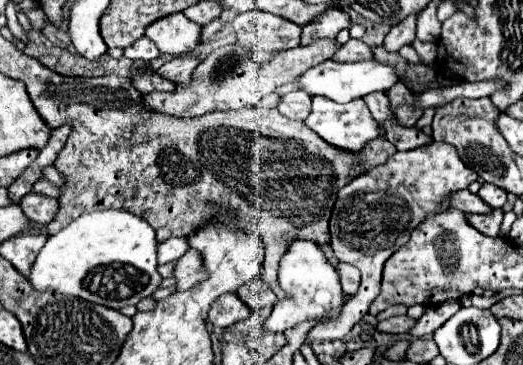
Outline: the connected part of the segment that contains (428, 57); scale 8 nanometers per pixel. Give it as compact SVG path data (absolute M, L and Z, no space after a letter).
M414 40L412 46L414 46L414 50L418 52L418 56L422 58L424 64L432 64L432 62L434 62L434 42L420 42L420 40Z

